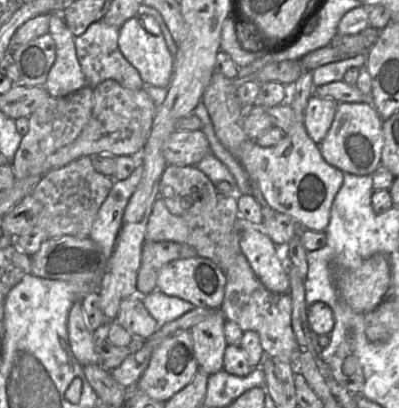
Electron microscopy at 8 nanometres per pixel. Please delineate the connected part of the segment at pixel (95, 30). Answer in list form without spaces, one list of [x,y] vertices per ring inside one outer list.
[[[102,20],[96,21],[74,39],[76,56],[86,85],[95,88],[105,80],[115,80],[125,88],[138,90],[143,88],[143,81],[138,71],[127,61],[118,47],[119,28],[107,25]]]

